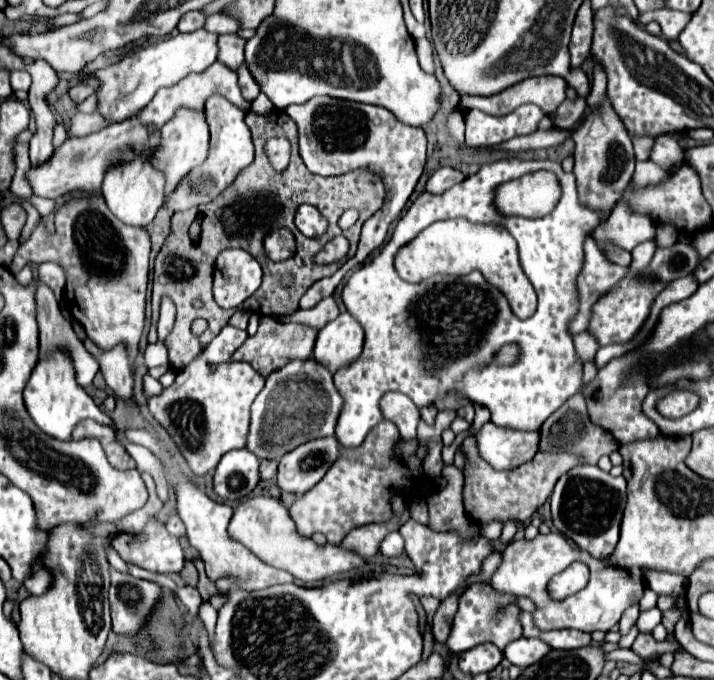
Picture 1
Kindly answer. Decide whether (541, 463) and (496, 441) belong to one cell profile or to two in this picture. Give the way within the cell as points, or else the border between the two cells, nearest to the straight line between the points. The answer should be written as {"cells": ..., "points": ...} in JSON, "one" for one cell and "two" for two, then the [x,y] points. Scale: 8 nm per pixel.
{"cells":"two","points":[[476,435],[478,450],[482,458],[495,469],[501,471],[520,467],[520,464],[532,460],[539,453]]}

